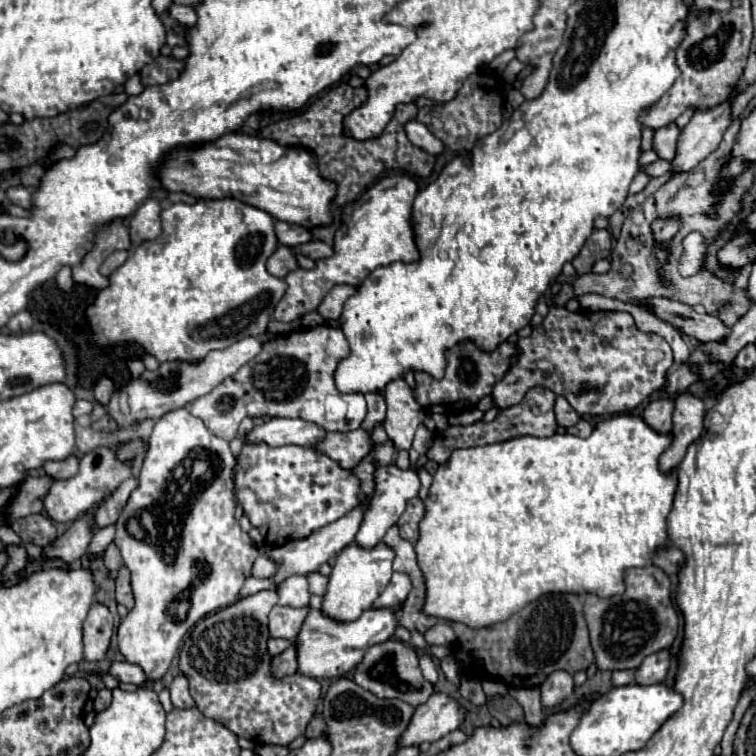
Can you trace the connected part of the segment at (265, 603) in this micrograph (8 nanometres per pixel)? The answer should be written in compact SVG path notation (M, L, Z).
M271 589L219 609L195 625L195 631L189 633L179 653L179 669L189 679L197 709L231 729L237 737L261 745L289 745L305 733L321 697L321 685L313 677L301 673L273 677L271 655L267 651L267 615L275 603L277 593Z

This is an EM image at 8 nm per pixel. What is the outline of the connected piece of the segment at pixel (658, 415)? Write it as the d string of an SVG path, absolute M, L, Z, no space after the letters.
M661 397L661 399L653 399L647 407L645 407L645 413L643 413L643 419L659 433L669 433L671 427L673 427L673 409L675 409L675 403L671 397Z

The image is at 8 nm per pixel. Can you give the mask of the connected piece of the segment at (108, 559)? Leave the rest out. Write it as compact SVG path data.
M111 543L111 545L107 547L107 555L105 555L105 565L107 565L107 569L109 569L111 577L115 577L115 573L117 573L117 569L119 569L121 561L123 561L123 559L121 559L121 555L119 555L117 545L115 545L115 543Z

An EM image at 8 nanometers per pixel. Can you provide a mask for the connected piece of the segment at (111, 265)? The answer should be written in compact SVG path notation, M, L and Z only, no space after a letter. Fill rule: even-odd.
M113 251L105 261L103 261L103 265L101 265L101 275L105 275L105 277L109 277L119 265L123 265L125 263L125 259L127 259L127 251Z

